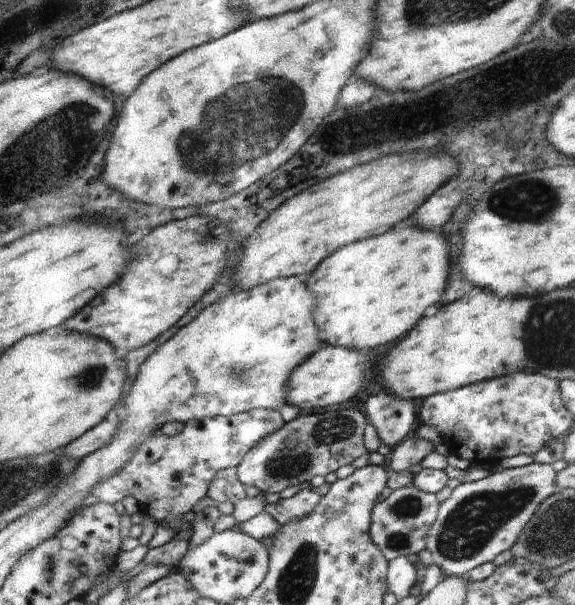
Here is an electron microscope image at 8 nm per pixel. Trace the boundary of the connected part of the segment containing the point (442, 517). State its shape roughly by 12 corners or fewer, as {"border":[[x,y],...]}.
{"border":[[533,462],[461,483],[426,549],[465,577],[510,550],[555,469]]}

